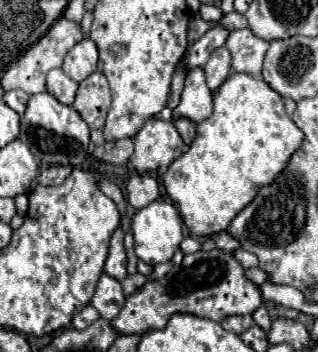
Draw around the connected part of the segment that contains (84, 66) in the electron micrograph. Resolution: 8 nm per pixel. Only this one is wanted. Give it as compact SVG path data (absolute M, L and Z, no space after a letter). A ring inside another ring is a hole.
M82 39L80 43L76 43L66 59L64 59L64 73L70 75L74 81L84 81L90 73L94 73L98 67L98 49L96 43L92 43L92 39Z

